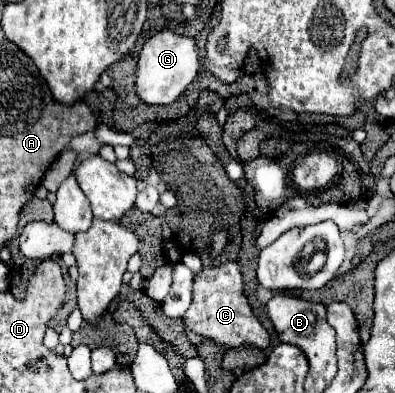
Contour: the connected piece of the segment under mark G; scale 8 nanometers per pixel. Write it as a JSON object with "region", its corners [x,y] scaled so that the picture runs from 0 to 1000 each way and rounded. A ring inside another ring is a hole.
{"region":[[[410,76],[380,102],[370,102],[349,148],[349,198],[344,234],[370,265],[435,265],[486,204],[496,204],[506,178],[506,142],[491,97],[451,92],[430,76]]]}

